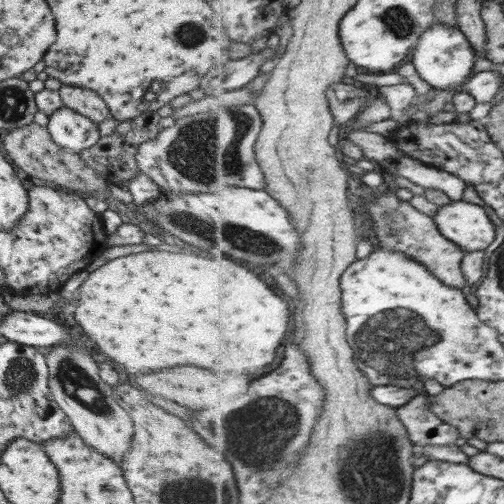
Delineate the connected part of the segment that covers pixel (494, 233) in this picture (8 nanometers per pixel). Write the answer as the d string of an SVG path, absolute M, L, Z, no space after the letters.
M466 200L443 206L435 219L444 236L467 252L486 251L498 238L498 229L487 208Z

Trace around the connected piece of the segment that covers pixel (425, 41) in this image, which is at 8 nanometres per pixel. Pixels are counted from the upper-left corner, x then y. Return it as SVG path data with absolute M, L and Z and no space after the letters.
M438 22L432 30L424 32L424 36L420 38L413 62L417 66L420 76L432 84L434 89L455 91L456 94L460 94L463 93L464 87L468 84L468 78L476 66L477 57L478 52L464 31L459 27Z

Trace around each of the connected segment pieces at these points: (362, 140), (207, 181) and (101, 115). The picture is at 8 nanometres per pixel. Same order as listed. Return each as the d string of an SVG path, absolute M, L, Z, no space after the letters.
M354 129L349 138L362 146L365 159L374 161L379 166L388 163L389 160L398 159L398 157L410 156L404 150L400 150L389 137L384 137L382 134Z
M255 104L227 108L214 108L206 113L188 115L175 119L172 126L161 129L152 140L144 142L136 153L139 170L149 176L164 191L174 191L176 195L203 192L213 188L244 187L266 190L266 175L260 165L256 143L264 128L264 119Z
M61 85L58 91L65 107L87 116L96 124L111 116L108 105L96 91L72 85Z

